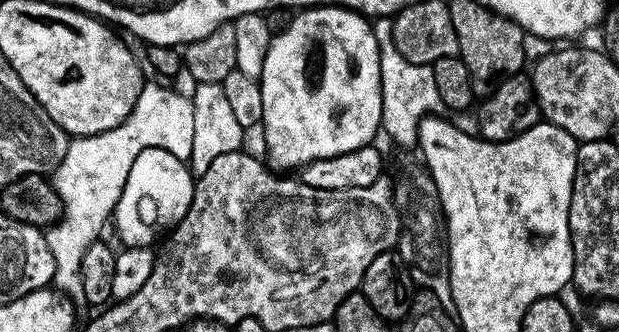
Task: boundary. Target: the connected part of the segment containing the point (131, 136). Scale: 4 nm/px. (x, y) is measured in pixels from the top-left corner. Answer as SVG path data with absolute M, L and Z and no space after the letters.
M146 81L142 85L139 100L135 100L135 108L118 126L107 132L74 137L67 148L67 156L52 171L51 181L61 197L63 217L55 225L48 227L44 236L47 248L51 248L51 256L55 256L55 276L52 283L74 301L81 302L85 299L81 274L83 252L87 252L87 248L91 248L91 244L102 237L101 229L110 225L119 196L123 196L123 184L127 184L127 172L131 172L131 164L135 164L135 156L139 156L143 148L163 148L182 160L188 160L191 156L191 143L195 140L195 108L192 97L188 93L180 94L179 91L172 90L169 87L172 85L152 81Z

